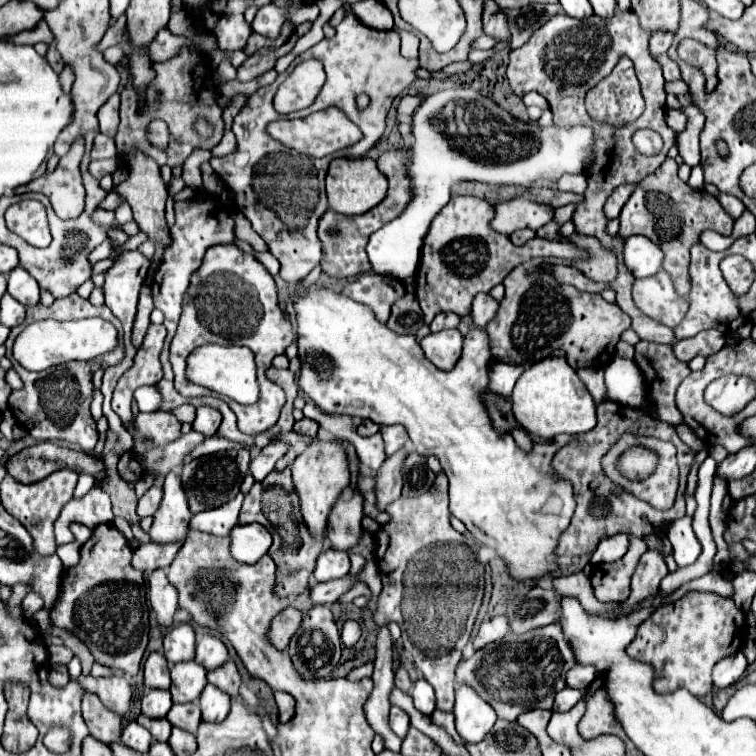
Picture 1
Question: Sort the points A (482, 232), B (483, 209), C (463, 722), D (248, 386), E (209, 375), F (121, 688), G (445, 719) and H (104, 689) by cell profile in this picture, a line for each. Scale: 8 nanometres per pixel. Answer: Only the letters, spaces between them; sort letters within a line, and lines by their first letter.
A B
C
D E
F H
G

